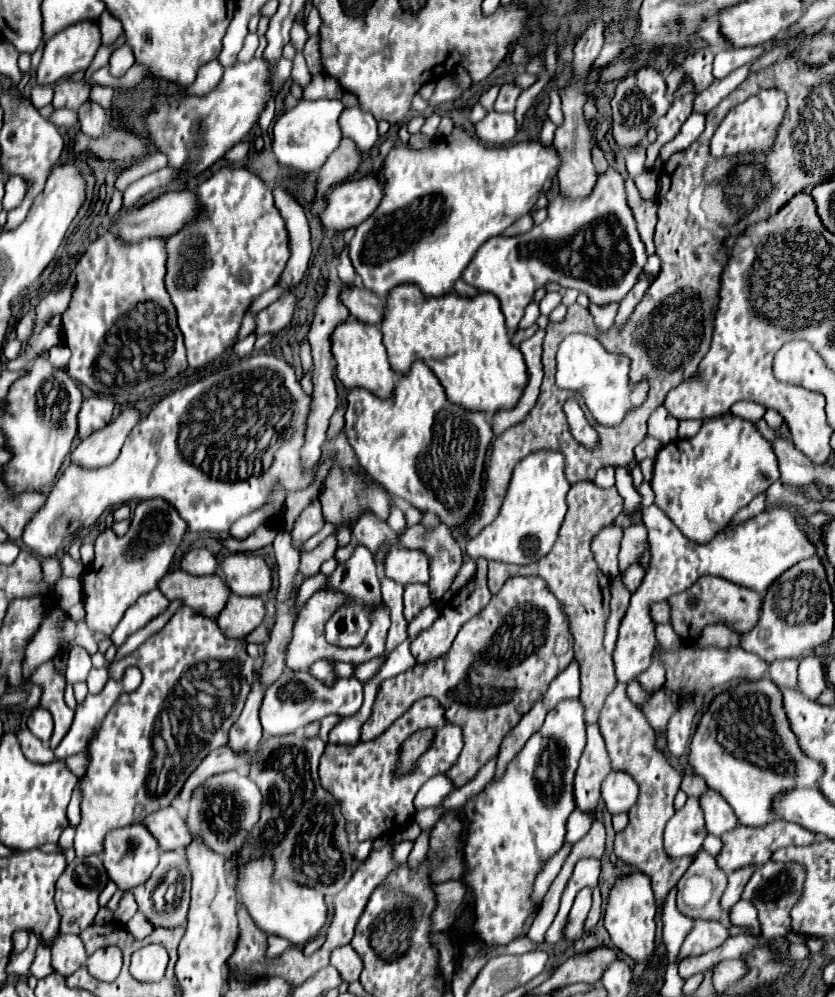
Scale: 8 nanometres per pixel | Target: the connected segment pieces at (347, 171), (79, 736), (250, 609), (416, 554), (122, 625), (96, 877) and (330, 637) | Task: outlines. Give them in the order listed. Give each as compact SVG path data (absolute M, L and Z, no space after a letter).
M341 140L339 148L329 156L329 160L317 172L319 178L317 194L325 194L331 184L343 182L349 176L353 176L359 164L361 164L361 152L357 150L357 146L351 140Z
M129 668L121 682L109 680L99 694L87 694L87 698L81 704L77 704L71 730L55 748L55 758L65 760L67 756L83 752L89 740L93 738L93 734L97 732L97 728L101 726L109 708L119 698L119 694L133 692L139 684L141 684L141 672L137 668Z
M231 594L227 606L217 616L221 632L229 638L245 638L265 618L265 600L261 596Z
M391 548L383 562L385 576L399 584L427 584L429 582L429 558L421 550Z
M155 588L147 592L145 596L139 596L139 600L125 610L125 616L119 620L117 630L113 630L111 640L121 646L129 634L143 628L151 618L161 614L169 606L169 600Z
M87 856L85 860L73 860L67 864L65 872L57 880L57 892L55 892L55 904L61 914L61 934L79 934L87 926L93 924L93 918L99 910L97 898L101 890L107 884L107 872L103 866L101 856Z
M357 546L353 556L347 562L339 564L331 576L327 576L325 586L327 586L327 590L335 590L335 592L341 592L347 596L347 604L337 608L337 612L325 624L327 642L333 646L341 646L341 648L359 646L369 630L369 624L371 624L369 612L373 610L375 604L383 602L381 590L379 590L381 586L379 586L379 576L377 576L377 564L373 560L373 554L367 548Z

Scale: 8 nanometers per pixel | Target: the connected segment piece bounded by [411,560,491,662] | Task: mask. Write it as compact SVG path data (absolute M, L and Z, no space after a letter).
M477 560L477 574L465 584L465 588L459 588L455 592L455 596L449 600L449 604L445 604L441 608L441 614L433 622L433 628L427 628L427 630L419 632L419 636L411 642L411 652L413 652L415 660L417 662L429 662L437 656L443 656L451 648L451 644L453 644L457 632L461 630L461 626L467 620L471 620L473 616L477 616L489 604L489 600L491 600L491 592L487 588L487 560Z

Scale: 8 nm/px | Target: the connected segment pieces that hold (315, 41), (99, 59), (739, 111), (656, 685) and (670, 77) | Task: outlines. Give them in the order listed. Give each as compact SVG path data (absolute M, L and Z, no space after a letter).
M318 34L310 35L305 46L303 46L303 56L310 74L321 73L323 69L319 41L320 36Z
M101 46L101 48L97 50L97 54L95 54L95 58L93 58L91 66L89 66L89 68L87 68L87 72L85 72L85 78L87 78L87 80L91 80L91 74L93 74L95 70L99 70L99 68L107 66L109 56L111 56L111 52L113 52L113 50L115 50L115 46Z
M761 90L757 96L751 96L737 108L733 108L727 118L717 128L711 140L711 154L713 156L727 156L727 154L745 154L745 152L761 152L767 150L773 140L777 126L783 120L787 108L785 94L781 90Z
M653 660L651 668L639 676L639 682L641 682L645 688L657 692L657 690L665 684L665 668L661 668L661 664L657 664L657 660Z
M673 68L665 74L665 82L667 82L667 94L673 96L675 90L681 86L681 80L683 80L683 70L681 68Z

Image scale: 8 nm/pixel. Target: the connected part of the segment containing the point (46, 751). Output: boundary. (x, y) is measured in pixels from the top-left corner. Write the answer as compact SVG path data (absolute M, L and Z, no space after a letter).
M21 728L17 732L19 744L21 744L21 752L31 760L31 762L39 762L39 764L47 764L53 760L53 750L43 744L41 740L37 740L27 728Z

